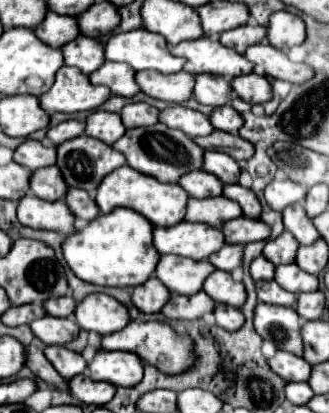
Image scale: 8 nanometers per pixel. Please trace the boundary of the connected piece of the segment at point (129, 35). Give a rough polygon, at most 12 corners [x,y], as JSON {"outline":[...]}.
{"outline":[[145,28],[111,34],[105,58],[135,70],[181,72],[185,58]]}

